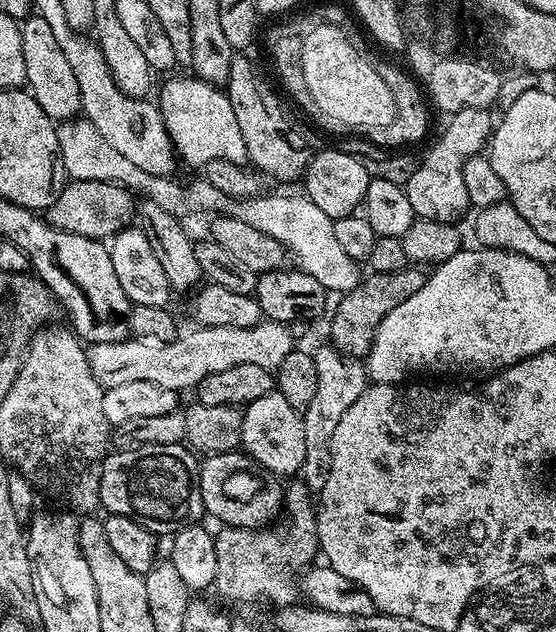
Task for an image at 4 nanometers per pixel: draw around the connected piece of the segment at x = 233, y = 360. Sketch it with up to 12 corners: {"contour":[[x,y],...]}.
{"contour":[[262,319],[194,327],[175,342],[88,345],[108,389],[155,382],[180,393],[251,362],[276,370],[295,350]]}

